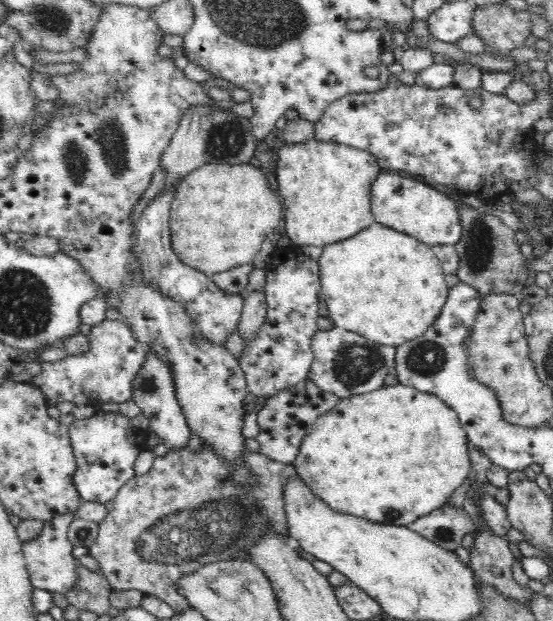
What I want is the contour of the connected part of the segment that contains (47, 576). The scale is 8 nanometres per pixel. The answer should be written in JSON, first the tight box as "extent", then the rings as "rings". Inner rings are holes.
{"extent":[23,512,80,593],"rings":[[[77,512],[64,513],[54,517],[44,525],[44,531],[30,543],[23,545],[28,573],[31,584],[36,589],[44,589],[52,593],[68,593],[79,582],[80,563],[73,555],[72,543],[68,540],[67,532]]]}

